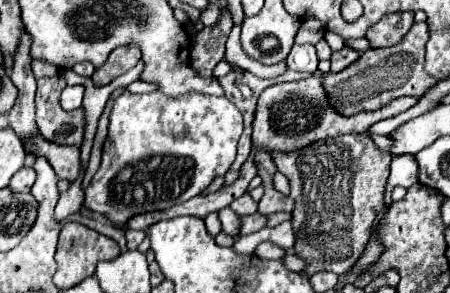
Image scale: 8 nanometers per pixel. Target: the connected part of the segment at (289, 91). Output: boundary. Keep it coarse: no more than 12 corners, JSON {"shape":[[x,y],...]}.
{"shape":[[320,76],[266,88],[252,146],[294,152],[368,132],[420,98],[374,112],[332,110]]}

